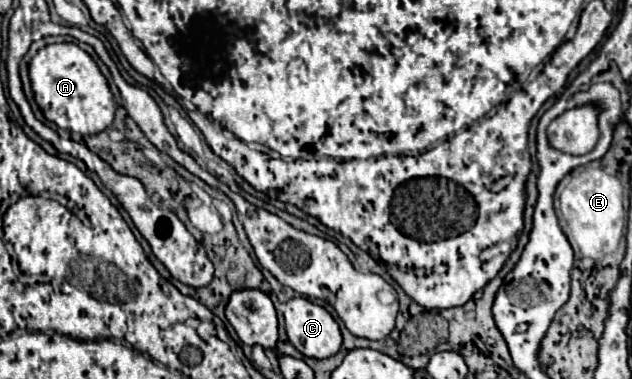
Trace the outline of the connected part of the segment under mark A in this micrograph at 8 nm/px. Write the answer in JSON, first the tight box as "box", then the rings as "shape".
{"box":[29,44,115,134],"shape":[[[49,44],[43,46],[29,62],[29,78],[35,94],[35,102],[43,116],[73,134],[99,134],[113,124],[115,100],[105,76],[95,60],[77,44]]]}

